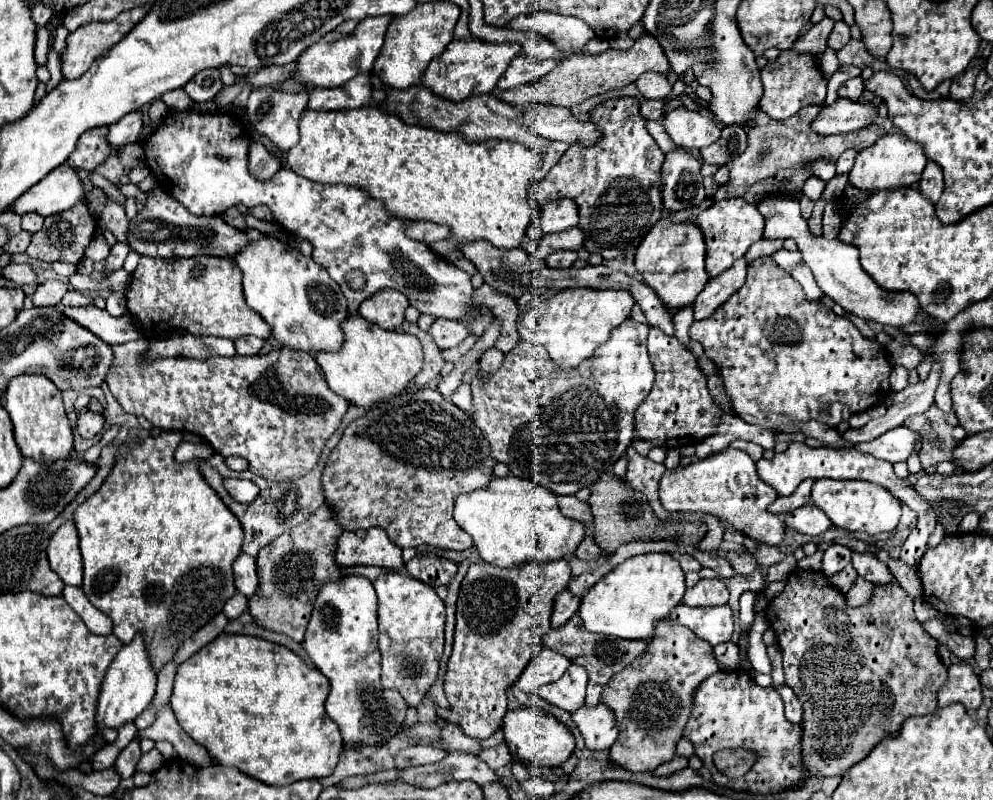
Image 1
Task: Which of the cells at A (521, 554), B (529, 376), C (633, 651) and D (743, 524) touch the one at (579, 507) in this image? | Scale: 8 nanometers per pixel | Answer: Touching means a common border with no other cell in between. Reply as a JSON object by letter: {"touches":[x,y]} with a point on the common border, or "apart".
{"A":{"touches":[567,517]},"B":{"touches":[565,495]},"C":"apart","D":"apart"}

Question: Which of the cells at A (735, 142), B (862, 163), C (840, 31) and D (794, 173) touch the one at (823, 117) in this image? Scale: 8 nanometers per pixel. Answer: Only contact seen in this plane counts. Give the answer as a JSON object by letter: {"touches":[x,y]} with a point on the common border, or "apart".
{"A":"apart","B":"apart","C":"apart","D":{"touches":[833,134]}}

